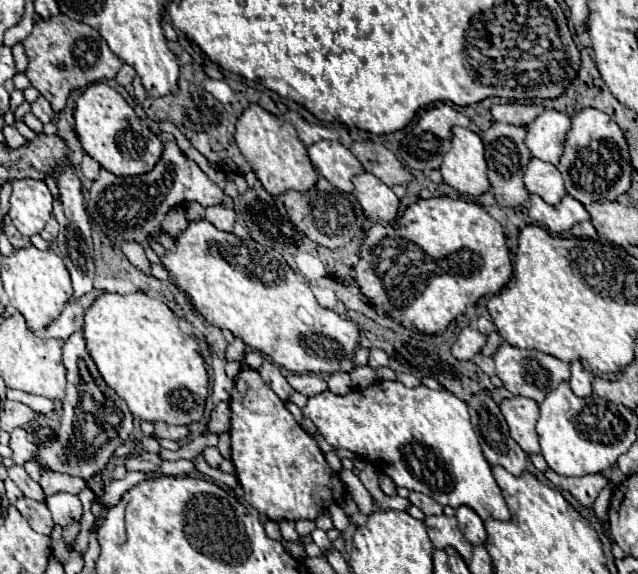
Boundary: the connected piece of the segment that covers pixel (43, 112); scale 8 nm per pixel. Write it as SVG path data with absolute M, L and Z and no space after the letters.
M39 96L39 98L31 104L31 112L33 112L33 114L35 114L43 124L49 124L49 122L53 120L53 116L55 116L51 104L49 104L43 96Z

